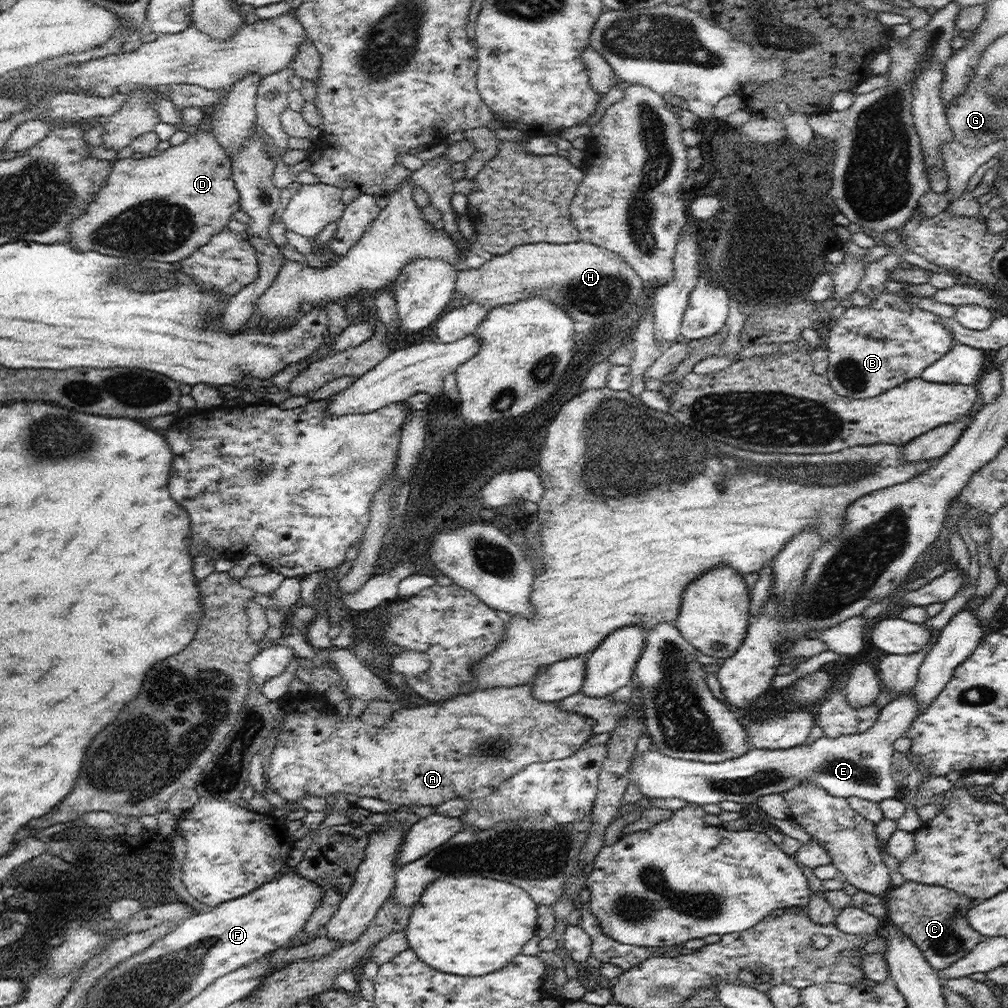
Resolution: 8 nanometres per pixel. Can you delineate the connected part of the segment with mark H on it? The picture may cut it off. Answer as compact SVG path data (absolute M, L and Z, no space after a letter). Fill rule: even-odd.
M536 242L515 246L506 254L496 255L484 266L473 269L458 269L455 293L465 302L474 302L492 309L494 306L513 304L522 298L543 296L565 310L574 321L575 332L590 331L597 324L612 322L628 312L639 299L644 282L622 256L596 246L591 242L568 244Z

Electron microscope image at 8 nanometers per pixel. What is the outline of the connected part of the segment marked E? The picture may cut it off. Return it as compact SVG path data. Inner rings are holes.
M900 694L879 711L879 717L862 734L818 738L810 745L768 750L750 748L746 754L724 762L700 762L672 758L653 747L642 756L633 756L629 766L633 785L650 798L682 798L696 804L720 804L725 799L741 804L755 801L764 794L782 794L804 781L820 785L832 796L859 796L879 803L896 796L897 784L892 776L892 744L905 735L919 715L919 702L914 695Z

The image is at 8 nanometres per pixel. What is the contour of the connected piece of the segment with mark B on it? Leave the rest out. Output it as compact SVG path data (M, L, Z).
M900 282L902 290L888 293L886 289L876 298L874 305L855 306L847 308L838 319L830 321L829 331L824 346L829 356L829 367L826 377L834 391L849 399L872 398L921 376L927 366L942 358L955 343L951 332L939 321L939 316L911 304L911 298L916 297L908 291L912 284Z

